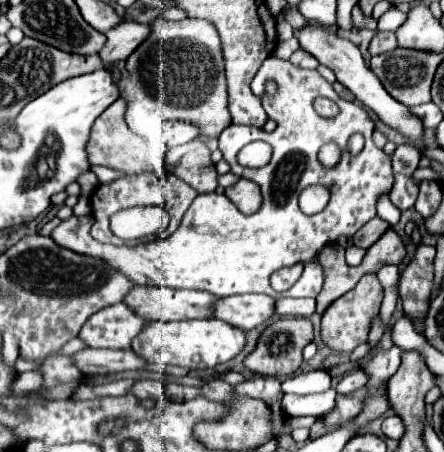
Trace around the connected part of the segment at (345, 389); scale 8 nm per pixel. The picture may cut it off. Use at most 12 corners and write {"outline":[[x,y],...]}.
{"outline":[[359,369],[337,383],[337,393],[353,393],[367,383]]}

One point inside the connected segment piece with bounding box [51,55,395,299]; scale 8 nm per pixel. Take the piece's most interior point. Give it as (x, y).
(218, 249)

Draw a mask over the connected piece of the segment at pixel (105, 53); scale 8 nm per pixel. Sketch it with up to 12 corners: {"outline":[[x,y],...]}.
{"outline":[[123,21],[109,29],[99,51],[105,67],[125,61],[151,25]]}

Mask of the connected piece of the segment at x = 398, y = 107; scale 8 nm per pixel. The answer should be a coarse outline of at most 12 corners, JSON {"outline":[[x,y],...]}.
{"outline":[[317,25],[295,29],[301,49],[367,109],[411,141],[423,125],[383,89],[351,41]]}

